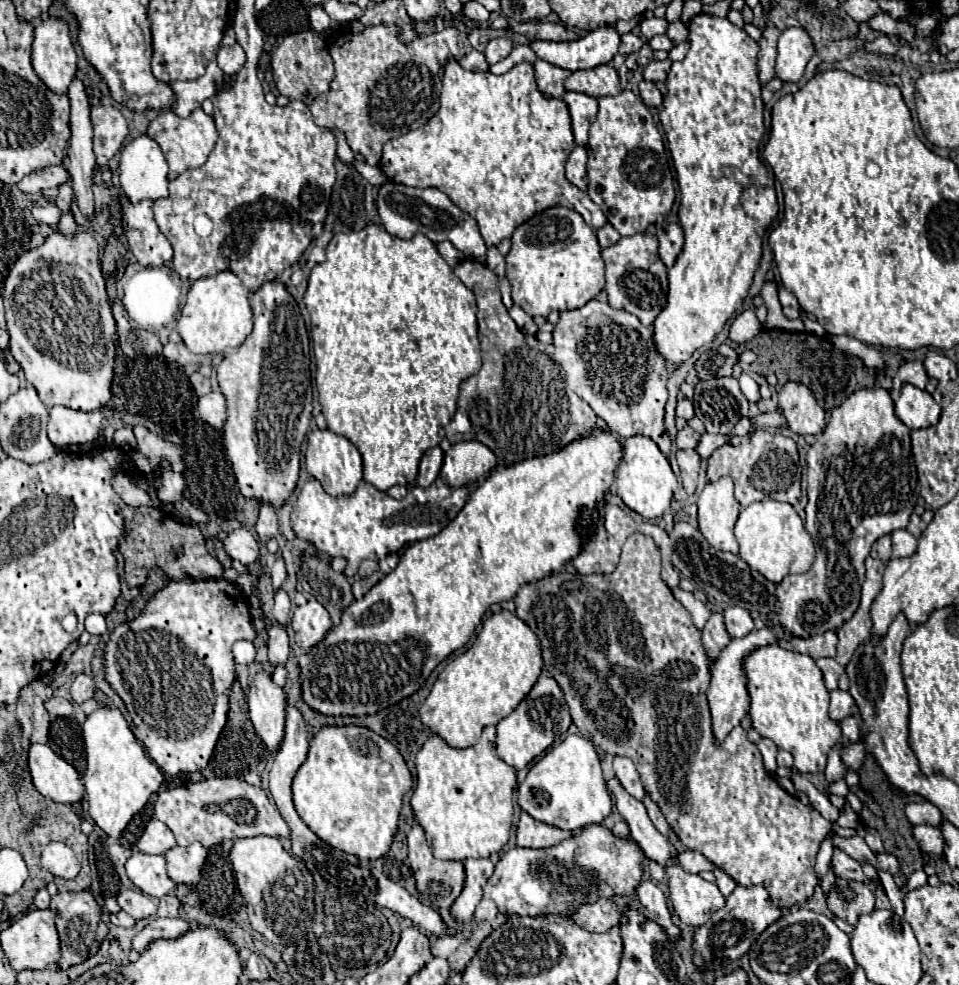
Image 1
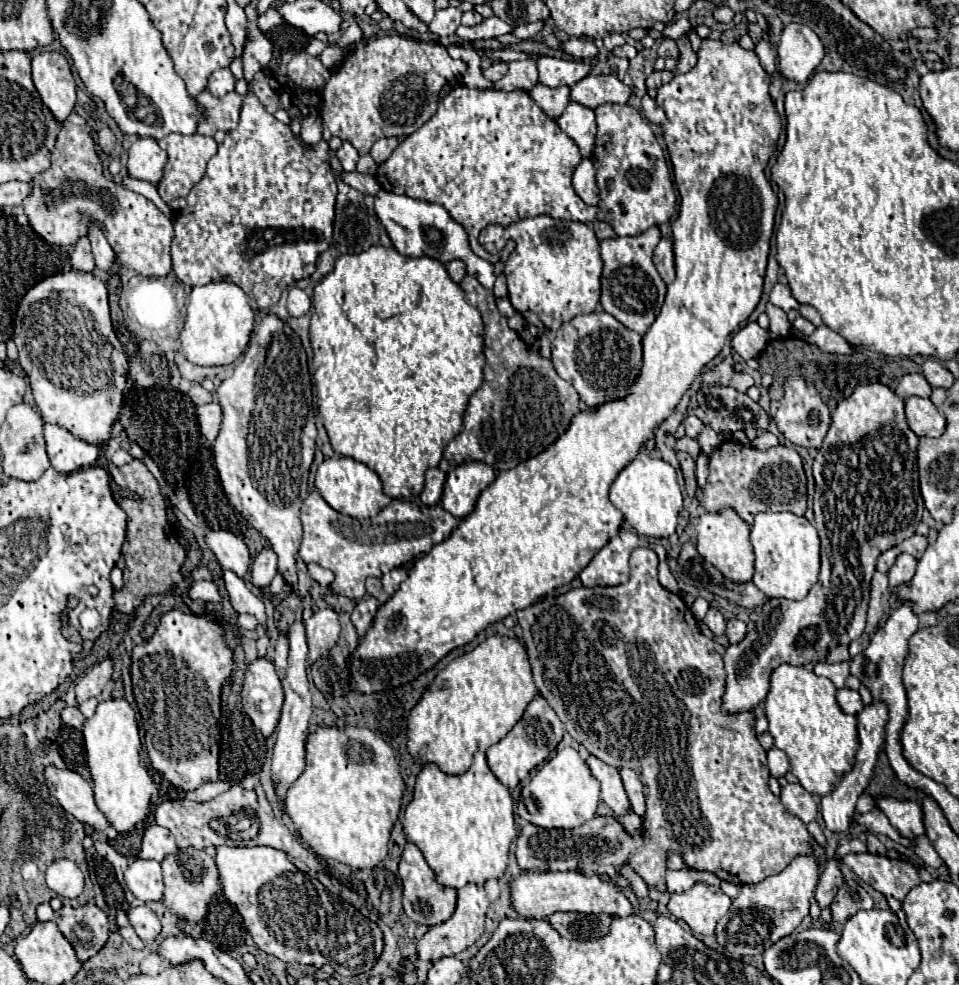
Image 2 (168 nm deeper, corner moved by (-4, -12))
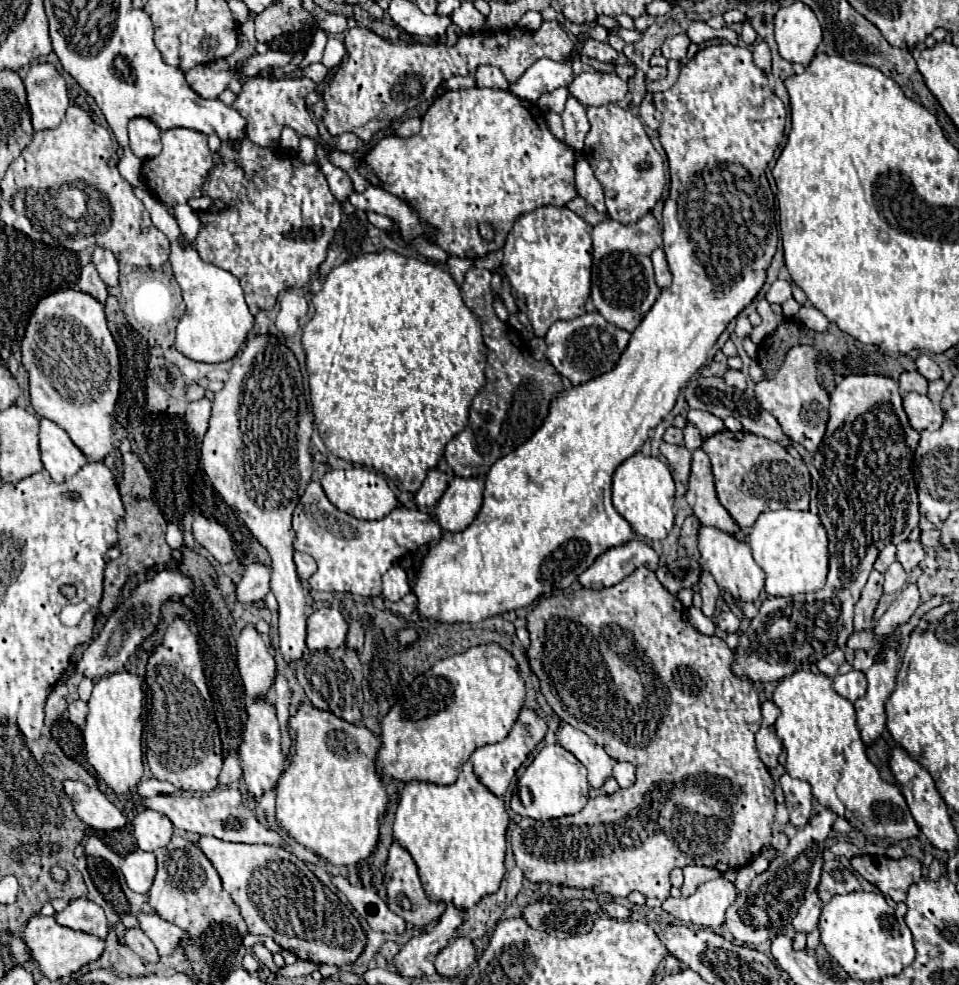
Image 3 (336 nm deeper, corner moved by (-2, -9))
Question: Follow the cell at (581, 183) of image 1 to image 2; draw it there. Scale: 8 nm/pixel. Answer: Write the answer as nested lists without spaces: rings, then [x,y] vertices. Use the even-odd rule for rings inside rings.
[[[583,158],[577,164],[577,168],[573,172],[573,188],[585,204],[591,204],[591,206],[599,204],[599,188],[595,182],[595,168],[589,158]]]

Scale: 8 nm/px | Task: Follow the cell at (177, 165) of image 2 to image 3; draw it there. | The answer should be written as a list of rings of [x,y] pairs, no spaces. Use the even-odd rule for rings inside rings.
[[[169,129],[161,133],[163,151],[159,157],[153,157],[143,163],[143,179],[149,191],[167,207],[171,209],[177,203],[185,203],[189,197],[201,197],[203,181],[213,167],[213,155],[207,147],[207,135],[193,131],[193,129]]]

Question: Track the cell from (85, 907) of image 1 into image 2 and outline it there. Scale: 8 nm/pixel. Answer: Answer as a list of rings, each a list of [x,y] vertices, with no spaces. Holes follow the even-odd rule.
[[[95,902],[85,906],[63,906],[55,914],[61,934],[73,944],[79,960],[89,960],[95,956],[109,938],[109,920]]]

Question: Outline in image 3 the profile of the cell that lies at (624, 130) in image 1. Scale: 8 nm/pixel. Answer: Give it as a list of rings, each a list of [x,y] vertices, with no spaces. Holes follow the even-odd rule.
[[[615,103],[587,107],[591,131],[585,137],[583,157],[595,171],[597,181],[605,189],[607,215],[621,225],[637,223],[643,215],[651,213],[661,199],[667,177],[663,157],[651,145],[643,123],[629,111]]]

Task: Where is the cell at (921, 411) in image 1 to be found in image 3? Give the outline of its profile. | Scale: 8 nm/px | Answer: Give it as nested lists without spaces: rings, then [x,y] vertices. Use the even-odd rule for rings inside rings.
[[[907,393],[903,397],[903,407],[909,417],[909,423],[915,431],[935,431],[943,423],[943,411],[929,397],[919,393]]]

